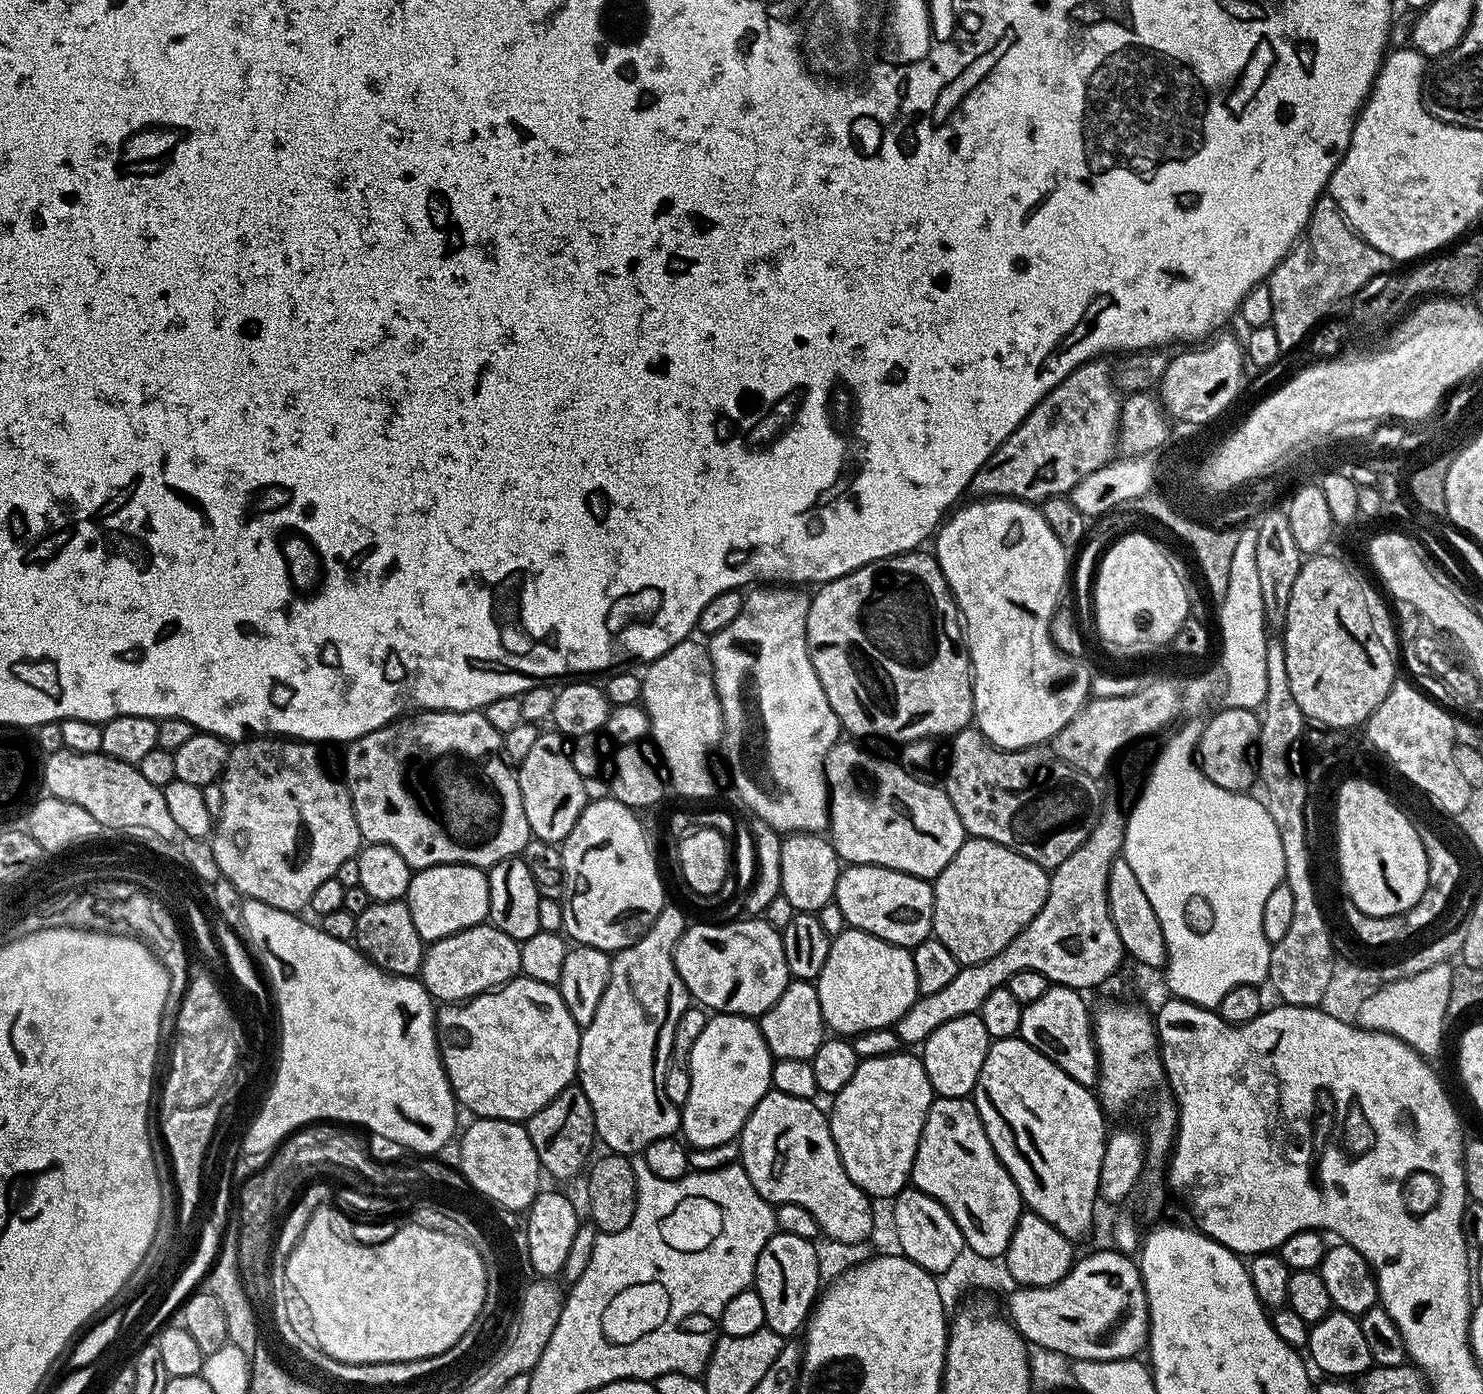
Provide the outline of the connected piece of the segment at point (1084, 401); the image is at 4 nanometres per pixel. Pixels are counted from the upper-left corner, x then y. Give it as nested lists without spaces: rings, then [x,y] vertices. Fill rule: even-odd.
[[[1097,358],[1087,360],[1084,364],[1079,364],[1076,369],[1069,374],[1062,382],[1058,382],[1058,386],[1054,386],[1054,390],[1047,392],[1045,396],[1038,402],[1038,406],[1034,406],[1034,410],[1030,410],[1030,414],[1026,414],[1026,418],[1020,423],[1008,437],[1005,438],[998,446],[998,450],[994,450],[994,454],[990,454],[987,462],[978,470],[978,474],[974,474],[970,485],[970,492],[976,498],[1011,498],[1014,500],[1026,500],[1029,502],[1043,502],[1051,496],[1062,496],[1070,493],[1072,488],[1078,485],[1078,482],[1086,478],[1088,474],[1098,470],[1104,464],[1113,459],[1118,448],[1118,437],[1120,435],[1120,410],[1122,407],[1122,396],[1113,380],[1113,365],[1107,359]]]

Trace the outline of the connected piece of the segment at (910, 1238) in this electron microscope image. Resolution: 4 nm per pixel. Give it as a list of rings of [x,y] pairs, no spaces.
[[[915,1186],[902,1189],[891,1201],[892,1204],[892,1228],[896,1231],[896,1244],[902,1255],[908,1260],[912,1260],[918,1266],[922,1266],[926,1271],[939,1274],[949,1269],[954,1263],[954,1258],[966,1247],[962,1230],[958,1230],[958,1222],[948,1213],[948,1208],[942,1206],[934,1197],[928,1196]]]

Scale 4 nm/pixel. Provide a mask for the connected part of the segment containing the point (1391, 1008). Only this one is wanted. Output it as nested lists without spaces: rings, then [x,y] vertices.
[[[1444,962],[1410,978],[1383,983],[1360,1006],[1357,1023],[1372,1031],[1389,1032],[1407,1042],[1421,1056],[1433,1058],[1442,1046],[1444,1022],[1448,1020],[1450,992],[1456,973],[1452,967],[1450,962]]]

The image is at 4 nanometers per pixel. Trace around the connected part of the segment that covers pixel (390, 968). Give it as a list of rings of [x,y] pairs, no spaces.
[[[391,900],[390,902],[373,902],[362,910],[362,914],[356,918],[356,939],[355,947],[359,948],[373,964],[391,974],[391,976],[415,977],[420,971],[424,961],[426,942],[418,934],[418,929],[414,926],[414,918],[410,918],[410,910],[404,900]]]

